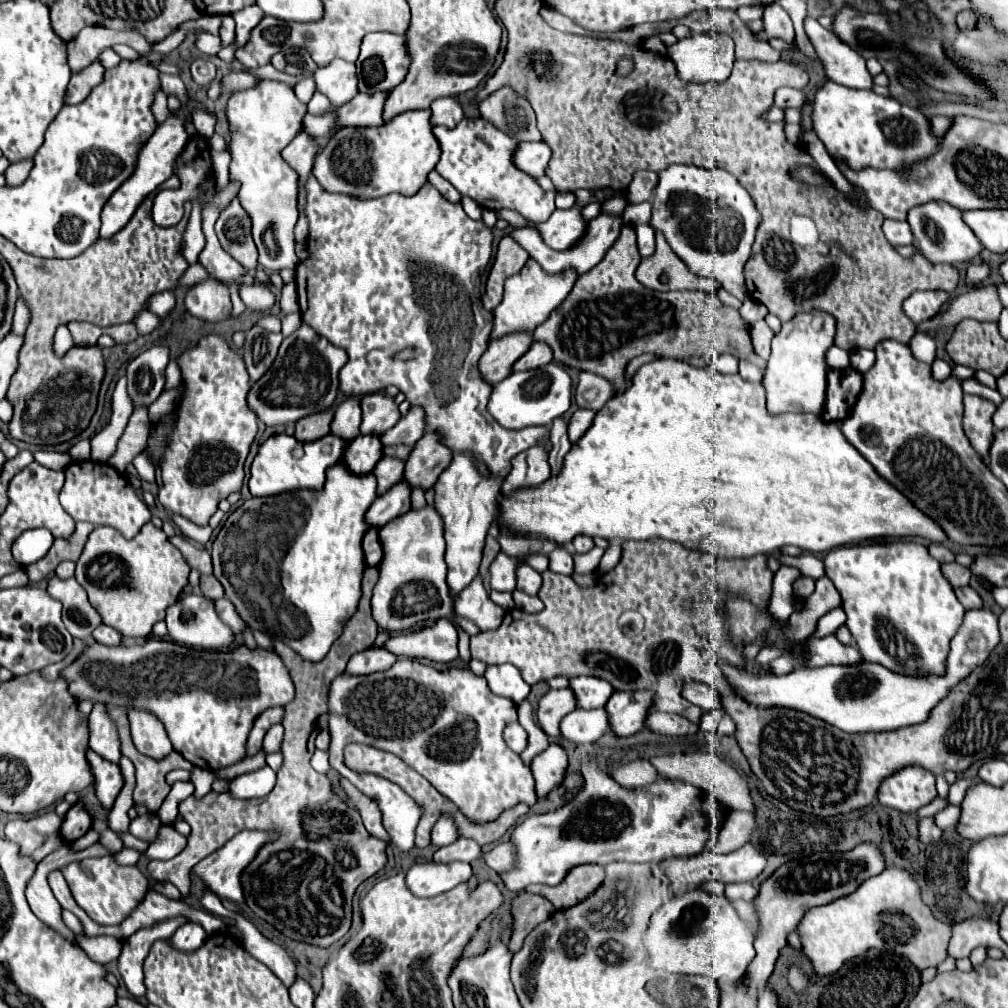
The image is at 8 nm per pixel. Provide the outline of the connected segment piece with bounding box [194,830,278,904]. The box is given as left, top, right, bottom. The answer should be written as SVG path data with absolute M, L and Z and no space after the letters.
M242 830L238 832L228 844L224 844L220 850L216 850L216 854L210 854L208 858L204 858L200 864L196 864L194 872L196 876L222 900L232 900L242 904L244 902L244 894L242 894L242 884L240 884L240 874L242 870L256 858L258 848L262 848L268 842L274 842L278 838L276 830Z

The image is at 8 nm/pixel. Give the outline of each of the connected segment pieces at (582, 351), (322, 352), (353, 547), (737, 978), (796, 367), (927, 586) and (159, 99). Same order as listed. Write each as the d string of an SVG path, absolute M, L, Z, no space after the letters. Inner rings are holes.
M624 226L620 238L606 252L604 260L600 260L588 274L582 274L568 298L532 332L534 340L548 344L556 362L608 378L616 384L616 394L630 386L624 378L626 364L646 352L656 352L662 358L704 356L706 360L730 352L760 368L766 366L764 360L750 352L748 336L742 330L744 324L738 312L724 306L716 292L648 290L634 276L638 264L640 254L636 232L632 226Z
M302 324L298 332L284 338L276 362L270 370L250 386L248 406L260 422L266 426L294 424L304 416L328 410L334 404L338 392L338 372L346 364L346 354L336 346L316 346L320 336Z
M344 462L334 464L332 468L326 470L326 484L322 486L320 492L314 490L294 490L294 492L284 492L284 494L276 494L276 496L266 496L266 498L250 498L244 500L224 522L222 530L218 532L214 544L212 544L212 562L214 562L214 576L222 582L226 596L232 600L232 604L236 606L240 618L252 628L252 630L262 630L274 638L280 638L284 644L288 644L296 654L300 654L304 660L320 660L324 658L324 654L330 650L332 642L342 634L344 630L344 622L348 622L348 618L352 618L352 614L356 612L356 602L360 602L360 578L362 572L366 568L366 560L364 560L364 550L362 550L362 538L368 530L368 524L364 522L364 512L368 512L370 504L376 500L376 478L372 478L372 472L368 474L352 474L348 472L348 468L344 466ZM244 564L252 564L250 576L244 576Z
M696 888L692 892L686 892L670 902L666 902L650 922L650 928L646 932L646 946L650 952L650 966L664 972L674 974L702 974L716 982L742 982L748 964L754 958L754 934L746 926L746 922L738 916L734 906L726 896L714 896L708 894L702 888Z
M822 310L796 314L784 322L772 338L772 354L764 372L766 404L772 414L780 412L822 412L826 398L826 352L834 344L836 320Z
M892 540L892 542L868 542L868 544L856 544L856 546L842 546L842 548L836 548L836 550L830 550L826 556L824 556L824 572L826 576L832 580L832 584L836 586L836 590L840 592L842 596L842 608L844 612L848 614L848 620L846 620L846 626L850 628L852 636L854 636L854 642L862 654L864 660L868 662L878 662L894 672L900 672L900 674L908 674L908 676L918 676L920 670L922 674L944 674L944 666L946 666L946 656L948 656L948 648L950 648L950 640L954 638L956 630L960 628L962 624L962 618L964 618L964 606L958 602L950 582L942 576L940 572L940 562L936 562L926 546L922 544L916 544L916 542L902 542L902 540Z
M156 96L152 112L154 112L154 116L156 116L158 122L166 122L170 118L170 110L166 106L166 96Z

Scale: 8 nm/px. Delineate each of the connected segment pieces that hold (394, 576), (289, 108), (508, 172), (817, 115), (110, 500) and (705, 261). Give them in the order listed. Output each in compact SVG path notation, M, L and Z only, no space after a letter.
M434 506L408 510L408 514L394 518L380 528L384 558L380 562L380 580L374 586L372 614L382 630L404 632L420 626L422 620L448 618L454 622L454 600L446 584L444 562L444 524Z
M262 80L256 88L234 92L226 104L226 120L230 128L230 182L238 182L238 200L252 220L252 236L260 252L260 266L266 270L296 268L298 256L294 252L294 226L298 222L298 172L280 156L280 152L296 138L302 130L302 118L306 114L306 104L302 104L294 90L276 80Z
M464 118L454 128L436 126L434 134L442 148L442 156L436 164L436 170L444 178L448 178L460 190L462 196L474 198L482 208L488 210L514 210L534 224L548 220L550 214L556 210L556 192L542 190L536 178L518 170L512 162L520 140L504 134L502 130L496 130L496 126L484 122L484 118Z
M828 82L814 98L814 132L816 136L824 142L826 150L834 160L846 160L852 170L862 170L866 166L872 168L902 168L904 164L918 162L922 158L928 158L930 154L936 152L938 138L930 134L930 124L928 118L914 108L908 108L894 98L888 96L878 96L872 90L856 90L848 86L840 86L836 82Z
M72 462L66 468L66 482L60 492L60 502L64 510L76 522L90 522L92 526L112 526L122 532L124 538L134 538L140 528L150 522L150 510L144 500L138 498L134 486L106 462Z
M676 164L660 172L660 182L650 202L652 202L650 226L664 232L672 250L690 268L690 272L698 276L716 278L736 298L746 300L748 290L744 290L744 264L750 258L750 250L752 250L754 236L756 236L756 226L760 224L760 212L756 210L756 204L752 202L748 190L740 186L740 182L730 172Z

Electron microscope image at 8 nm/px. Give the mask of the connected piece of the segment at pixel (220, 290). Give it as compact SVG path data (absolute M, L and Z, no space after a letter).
M204 280L186 294L186 310L208 322L229 318L232 311L230 292L222 282Z

